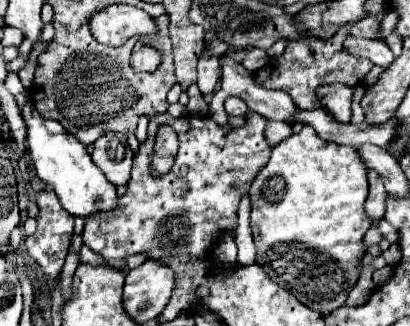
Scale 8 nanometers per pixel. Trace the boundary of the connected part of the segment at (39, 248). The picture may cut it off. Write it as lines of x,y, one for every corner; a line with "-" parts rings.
44,190
42,194
38,194
36,204
40,208
40,216
38,216
38,228
32,236
26,238
26,248
30,252
30,256
44,268
44,274
48,276
48,282
52,286
54,278
60,274
62,266
64,266
64,258
68,254
68,246
70,246
70,238
74,234
74,216
70,216
58,202
56,194
50,190

